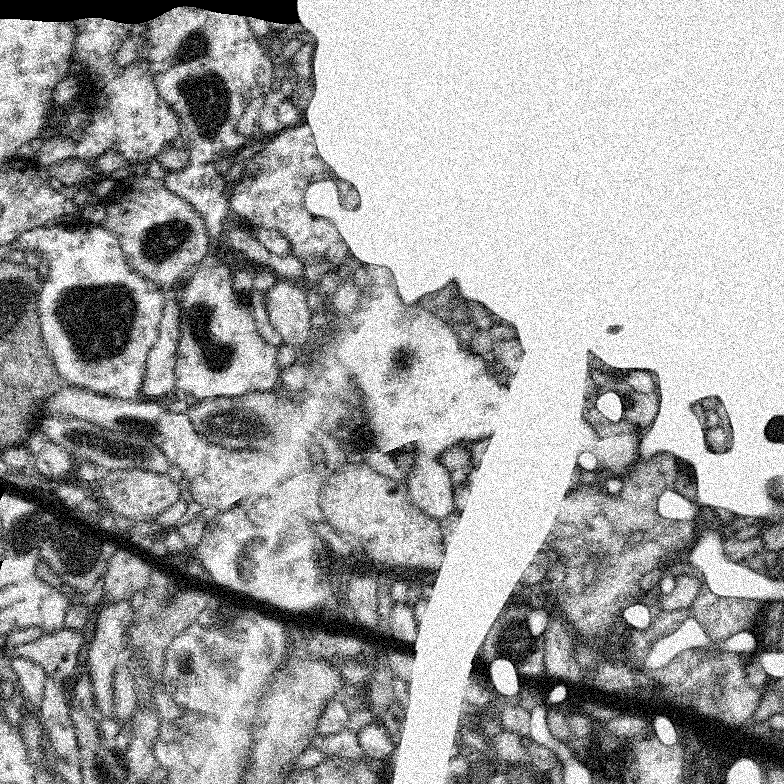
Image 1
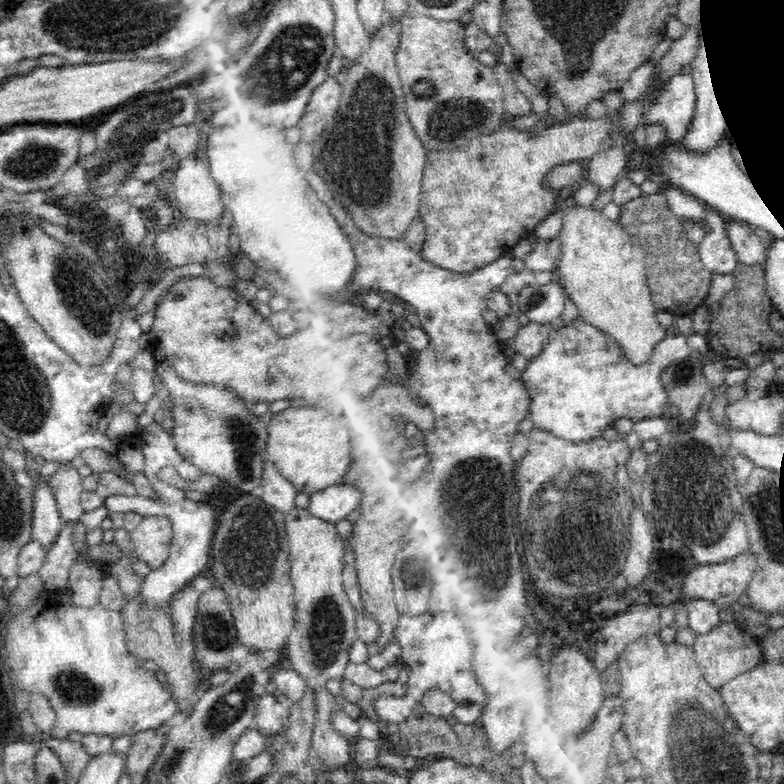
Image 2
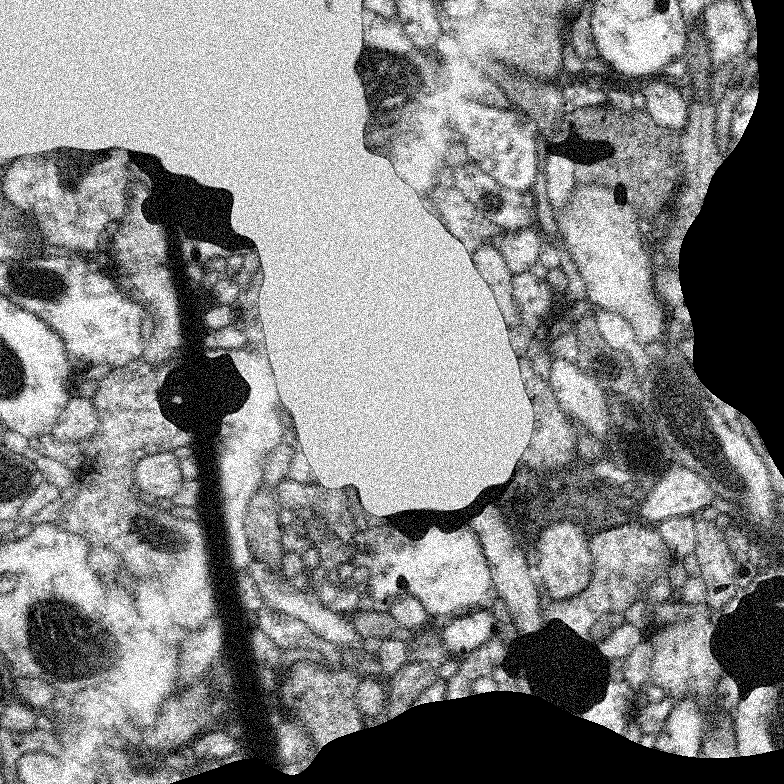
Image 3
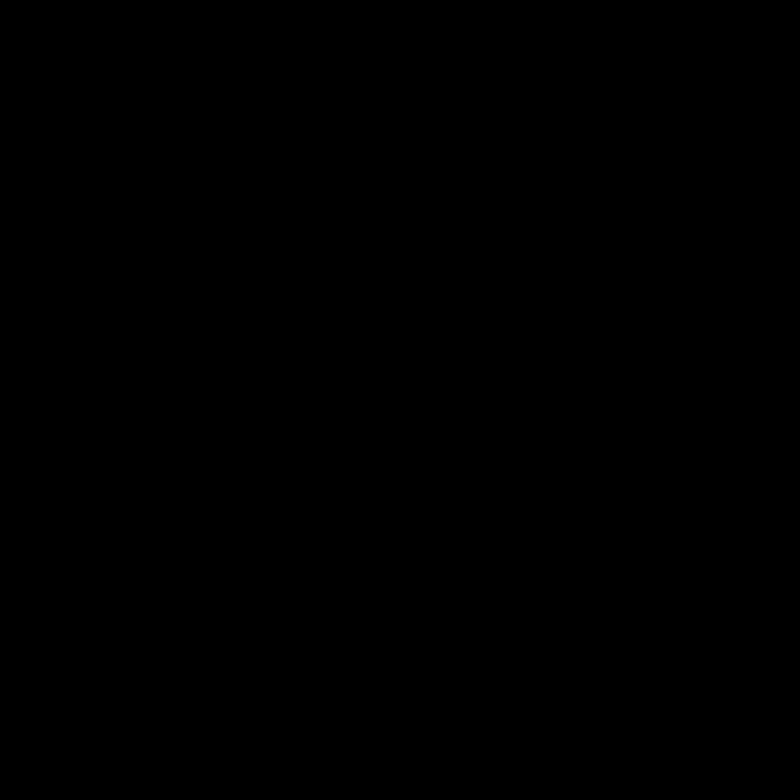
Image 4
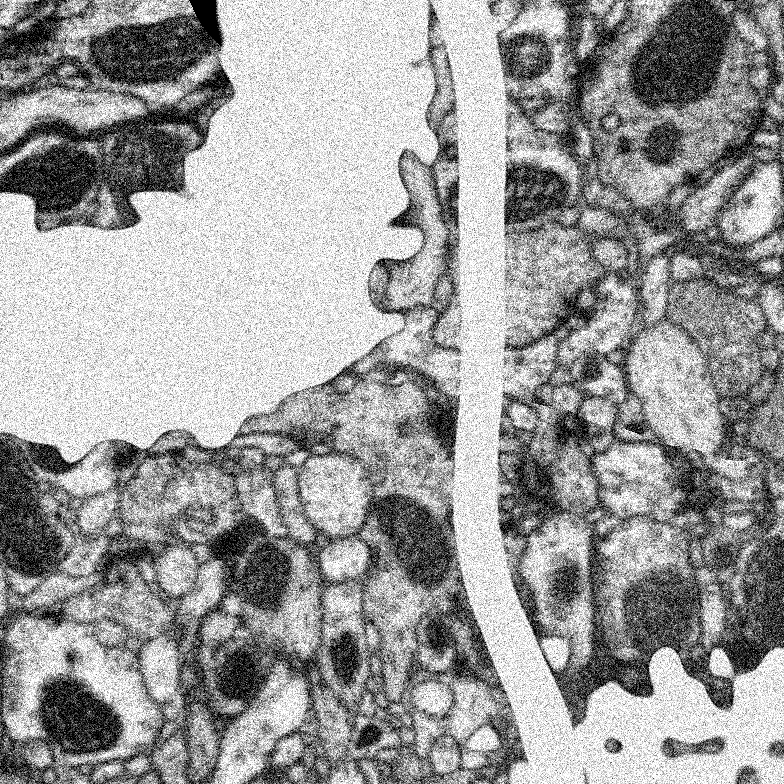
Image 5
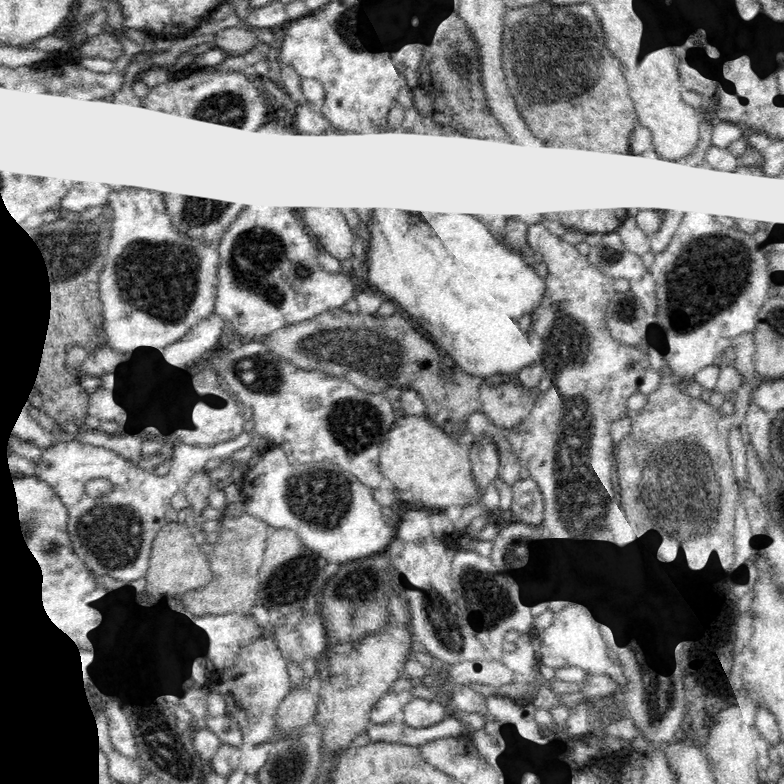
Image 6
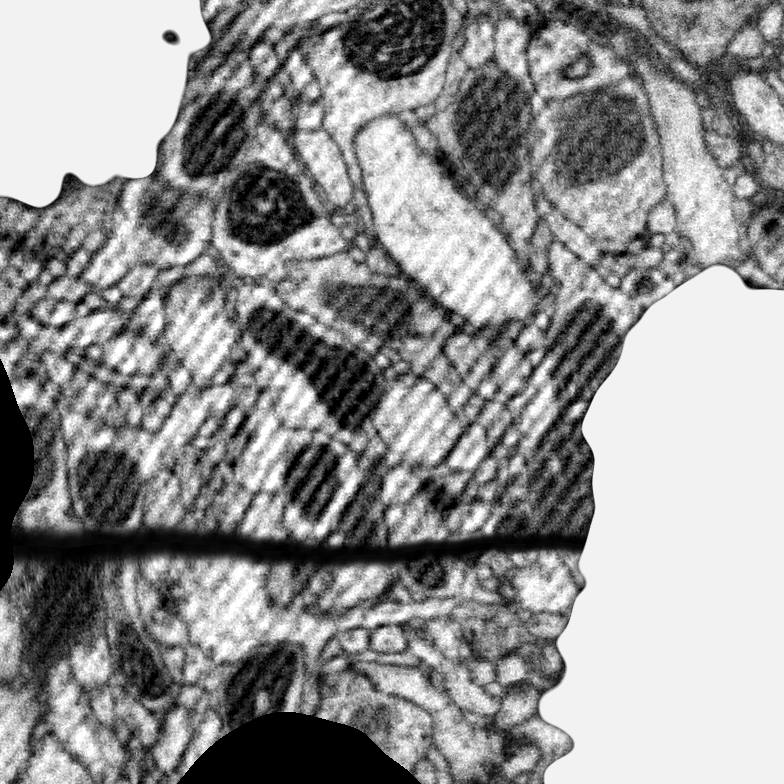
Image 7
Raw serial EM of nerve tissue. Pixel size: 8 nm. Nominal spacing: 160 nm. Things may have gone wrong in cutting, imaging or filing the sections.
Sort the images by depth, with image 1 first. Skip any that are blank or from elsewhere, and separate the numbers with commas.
1, 6, 7, 2, 5, 3

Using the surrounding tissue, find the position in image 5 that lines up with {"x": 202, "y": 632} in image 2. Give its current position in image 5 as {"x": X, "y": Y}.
{"x": 222, "y": 672}

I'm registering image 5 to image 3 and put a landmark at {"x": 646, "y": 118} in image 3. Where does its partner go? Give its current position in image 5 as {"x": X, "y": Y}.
{"x": 741, "y": 301}

